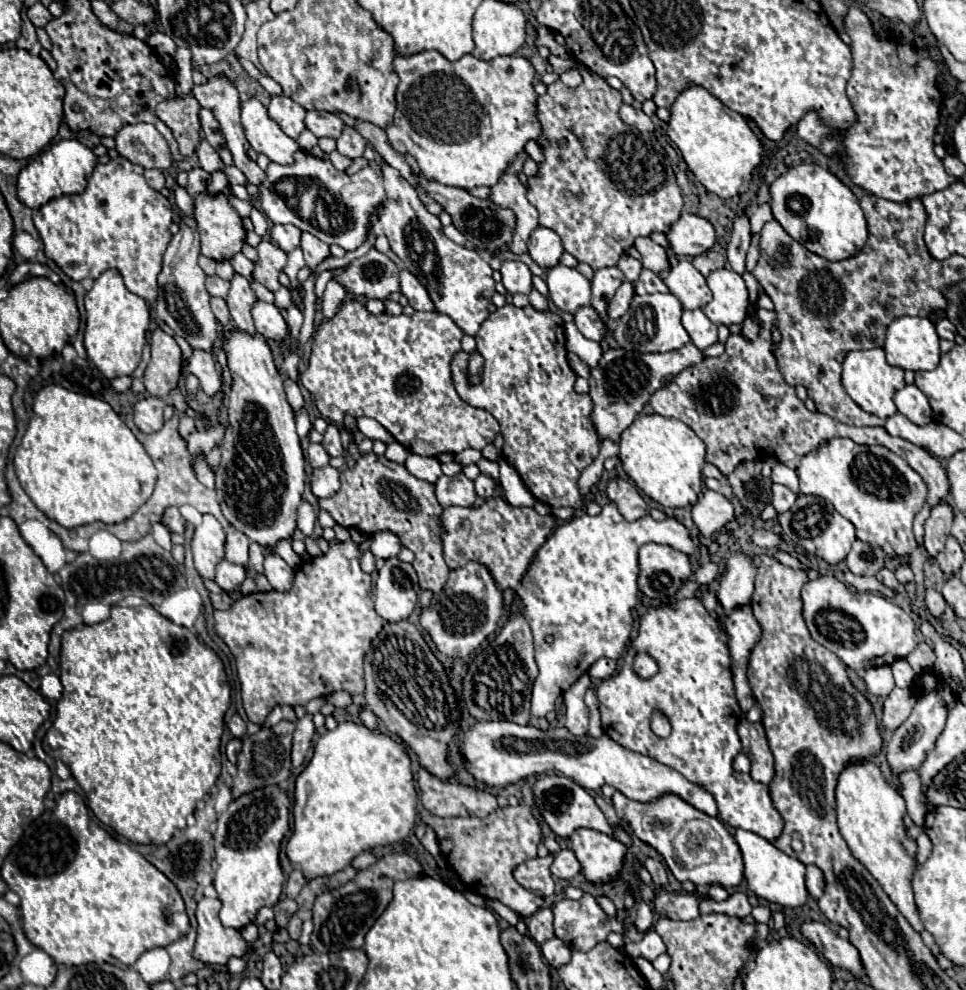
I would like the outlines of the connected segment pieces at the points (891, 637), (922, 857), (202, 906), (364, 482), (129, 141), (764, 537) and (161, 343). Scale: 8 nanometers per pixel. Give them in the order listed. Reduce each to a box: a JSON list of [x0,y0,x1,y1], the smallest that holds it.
[[802,575,916,669],[916,833,932,865],[194,897,248,965],[318,453,450,593],[116,123,172,169],[752,529,780,549],[144,329,182,399]]

